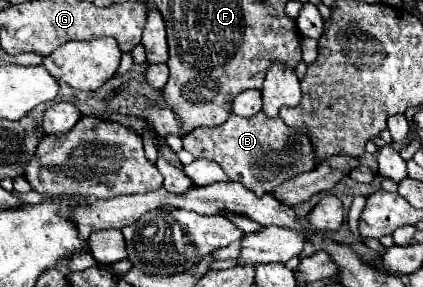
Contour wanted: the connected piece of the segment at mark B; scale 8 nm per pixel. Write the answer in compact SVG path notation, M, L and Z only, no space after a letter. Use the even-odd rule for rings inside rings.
M263 112L253 118L231 114L221 126L191 130L189 136L183 136L183 148L195 158L217 162L231 180L245 184L245 188L259 196L271 192L277 184L281 184L281 180L287 180L297 172L307 172L315 166L309 138L289 128L281 118L269 120Z

